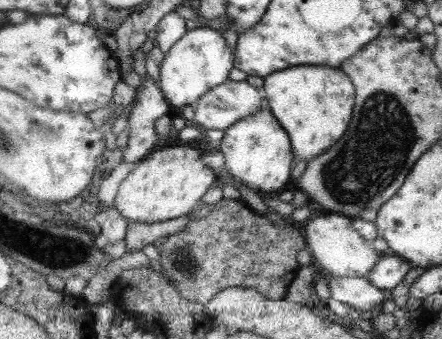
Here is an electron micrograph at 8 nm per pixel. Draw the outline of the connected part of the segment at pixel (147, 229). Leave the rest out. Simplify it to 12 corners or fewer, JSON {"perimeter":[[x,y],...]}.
{"perimeter":[[189,214],[143,224],[131,222],[126,254],[182,231]]}

